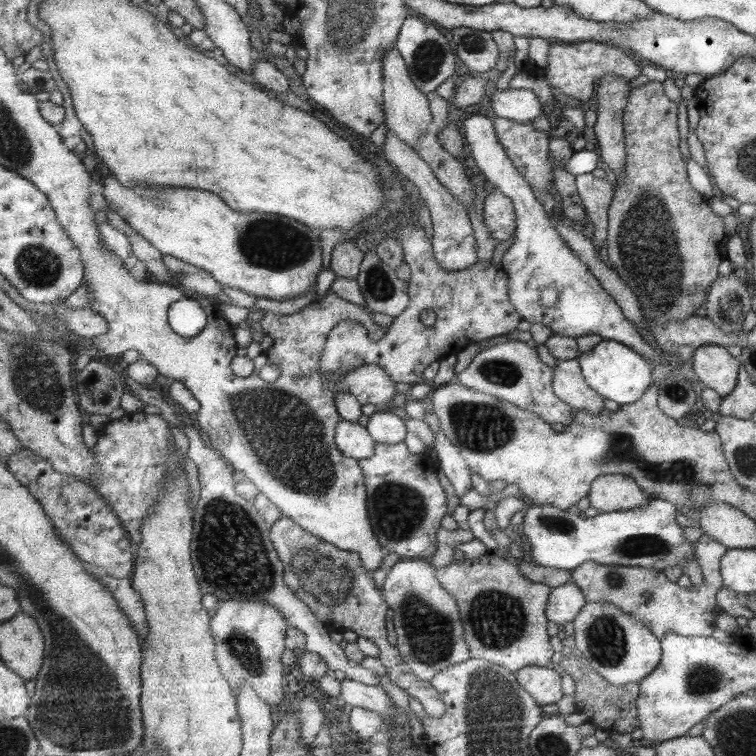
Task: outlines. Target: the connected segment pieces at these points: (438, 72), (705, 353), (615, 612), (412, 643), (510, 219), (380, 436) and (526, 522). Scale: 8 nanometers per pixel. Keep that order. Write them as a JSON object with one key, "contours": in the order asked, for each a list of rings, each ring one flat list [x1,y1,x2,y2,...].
{"contours":[[[411,17,402,23,400,34,397,35,394,47,404,59,408,72,411,74,412,84,415,85,421,93,427,94,434,92,445,80,454,77,455,73,455,51,451,42,439,31,439,26,431,21,425,22,425,19]],[[701,345,695,349,692,358,691,369,696,374,698,382,702,382,707,388,724,397,736,386,739,362,733,356,729,356,725,347]],[[585,602,575,617,572,620,575,648,608,683,638,683,658,666,661,652,659,638,653,636,643,624,632,620,630,614,615,608,613,604]],[[400,559,390,570,381,588,384,601,391,611,390,620,397,636,397,648,400,649,404,663,409,670,421,681,428,681,437,672,452,664,463,663,471,658,468,644,464,642,464,626,460,620,460,610,457,609,456,600,451,593,445,592,443,586,436,580,436,569,429,561,416,559]],[[494,190,484,198,483,224,496,244,513,236,516,228,512,202,499,191]],[[389,411,369,415,365,428,376,443,397,444,405,436,403,422,395,414,389,414]],[[657,497,640,507,598,513,593,517,576,516,555,505,531,505,524,510,521,534,527,538,531,560,538,566,571,572,585,562,595,562,599,565,655,568,657,571,664,571,667,566,679,566,683,570,685,561,694,558,694,544,683,537,683,527,675,521,677,510,676,505]]]}

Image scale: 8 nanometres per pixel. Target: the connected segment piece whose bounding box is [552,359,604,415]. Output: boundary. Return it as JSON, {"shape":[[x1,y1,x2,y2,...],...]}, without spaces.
{"shape":[[557,359,552,370,552,384,555,395,565,404,573,408,585,409,593,415,604,410,603,397,589,388,577,359]]}

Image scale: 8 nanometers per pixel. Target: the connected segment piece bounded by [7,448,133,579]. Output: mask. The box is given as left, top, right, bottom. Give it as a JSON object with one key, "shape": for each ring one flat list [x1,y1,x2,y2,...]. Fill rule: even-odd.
{"shape":[[21,448,18,457,11,459,7,465,20,484,36,497,55,531,59,533,60,540,68,544,84,566,117,579,131,576,132,542,121,530,119,520,109,510,110,506,105,506,105,502,93,492,91,486,77,482,74,476,57,472,48,460,43,460,29,449]]}

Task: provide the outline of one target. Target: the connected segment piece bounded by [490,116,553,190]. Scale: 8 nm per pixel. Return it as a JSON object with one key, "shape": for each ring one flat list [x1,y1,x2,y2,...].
{"shape":[[490,116,497,142,501,144,503,152,515,167,515,170,528,182,528,185,535,190,547,190,547,186,553,180,553,162,549,161,549,139,547,133,538,132,532,127,532,122,517,123,513,120,501,119]]}

